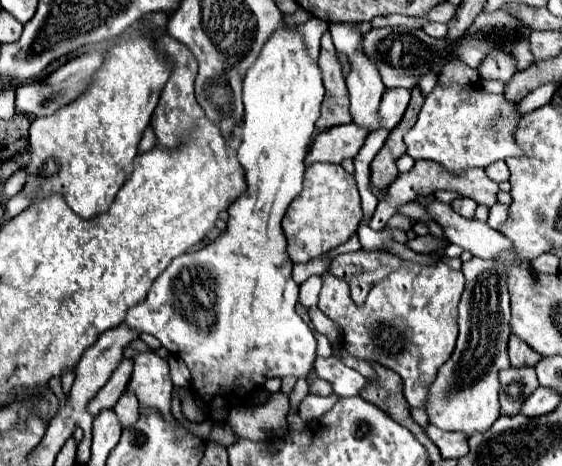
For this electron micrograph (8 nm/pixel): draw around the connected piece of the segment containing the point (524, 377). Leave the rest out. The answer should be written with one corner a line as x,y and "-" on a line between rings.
509,367
499,371
501,415
519,413
523,401
539,387
533,367

